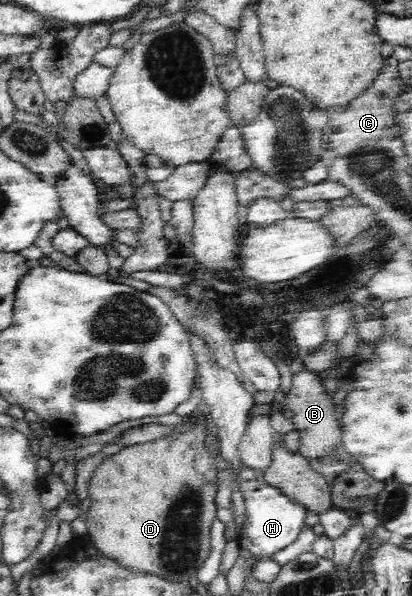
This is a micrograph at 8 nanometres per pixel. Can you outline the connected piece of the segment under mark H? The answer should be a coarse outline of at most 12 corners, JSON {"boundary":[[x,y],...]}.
{"boundary":[[244,466],[240,545],[254,558],[296,543],[308,512]]}

